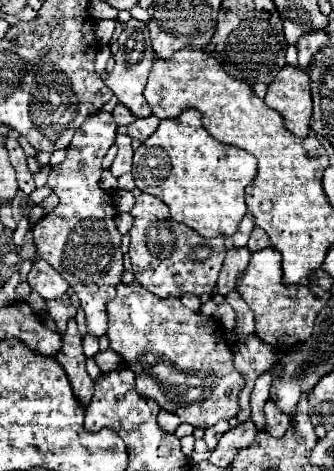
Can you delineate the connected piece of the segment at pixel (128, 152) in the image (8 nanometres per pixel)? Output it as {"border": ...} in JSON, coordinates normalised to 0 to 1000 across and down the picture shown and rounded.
{"border":[[[353,285],[347,306],[353,306],[353,327],[347,327],[347,335],[341,335],[335,352],[329,352],[329,365],[353,378],[353,374],[395,361],[395,327],[401,327],[401,318],[395,318],[395,293],[383,285]]]}

